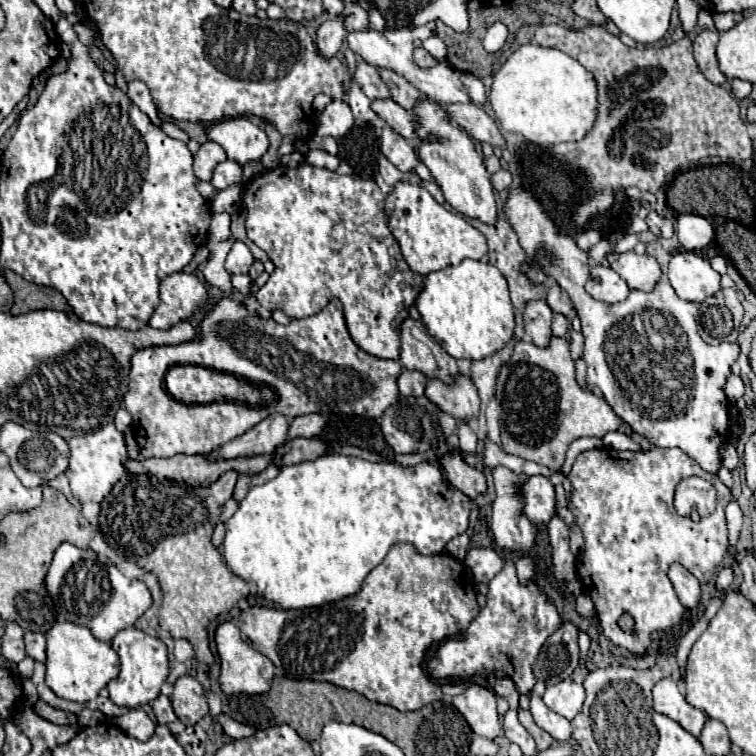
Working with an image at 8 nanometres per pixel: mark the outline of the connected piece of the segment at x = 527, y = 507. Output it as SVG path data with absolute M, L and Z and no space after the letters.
M544 475L528 477L526 483L520 485L520 493L524 497L522 513L530 519L534 527L548 525L556 513L556 493L554 485Z

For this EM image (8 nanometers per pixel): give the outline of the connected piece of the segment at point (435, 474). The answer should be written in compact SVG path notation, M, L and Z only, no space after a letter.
M338 453L324 455L316 461L284 465L274 479L266 481L264 485L252 487L248 491L248 495L240 501L240 507L234 513L234 517L230 517L228 523L226 523L226 539L224 539L226 565L234 575L242 577L248 583L256 583L258 593L262 597L266 597L268 601L278 603L282 609L322 607L326 603L334 603L334 601L350 597L350 595L356 595L362 587L366 573L370 573L376 565L380 565L382 559L386 557L388 549L396 543L410 543L410 545L414 545L416 553L420 553L420 555L440 555L444 551L444 545L450 539L454 539L456 535L462 535L468 529L468 517L470 517L470 511L472 511L474 505L476 505L474 499L466 497L462 491L454 489L454 485L450 485L444 479L440 465L420 463L420 465L414 465L414 467L402 467L402 465L394 465L394 463L370 463L370 461L364 461L364 459L358 459L358 457L346 457L346 455L338 455Z

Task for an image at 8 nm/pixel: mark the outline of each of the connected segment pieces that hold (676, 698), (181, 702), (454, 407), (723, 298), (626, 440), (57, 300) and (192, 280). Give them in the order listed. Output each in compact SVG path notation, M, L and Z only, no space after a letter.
M660 679L654 685L652 695L654 695L654 711L656 713L668 715L676 723L680 723L688 733L692 733L694 737L700 735L700 731L702 731L708 717L684 699L684 695L682 695L676 681Z
M184 675L174 683L174 693L170 701L176 717L184 725L196 725L208 713L204 687L192 675Z
M456 377L454 385L446 385L440 379L428 379L426 393L424 393L438 409L450 413L458 421L468 421L478 417L480 411L480 397L470 377Z
M720 289L718 293L714 293L714 297L708 297L704 301L704 307L708 307L708 305L724 305L724 307L728 307L732 317L734 317L734 329L738 329L744 311L742 311L742 305L740 305L734 289Z
M608 433L608 437L614 437L614 447L618 449L618 451L626 451L626 449L632 449L632 451L636 451L636 449L640 449L628 435L624 435L624 433Z
M6 271L4 275L6 275L6 281L14 289L14 307L12 307L14 315L22 315L22 313L39 309L56 309L64 313L72 311L68 301L56 289L30 283L24 277L16 275L14 271Z
M172 273L160 283L160 305L150 317L154 329L170 329L178 321L192 317L208 301L208 289L196 275Z

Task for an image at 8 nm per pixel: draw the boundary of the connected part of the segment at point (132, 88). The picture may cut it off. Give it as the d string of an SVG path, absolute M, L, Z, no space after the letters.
M132 81L132 83L128 83L126 95L130 97L130 101L132 101L142 113L146 113L146 115L150 117L150 121L152 121L156 127L162 125L162 121L160 121L160 117L158 117L158 109L156 109L156 105L154 105L154 101L152 101L152 97L150 97L150 91L148 91L148 87L146 87L142 81Z

